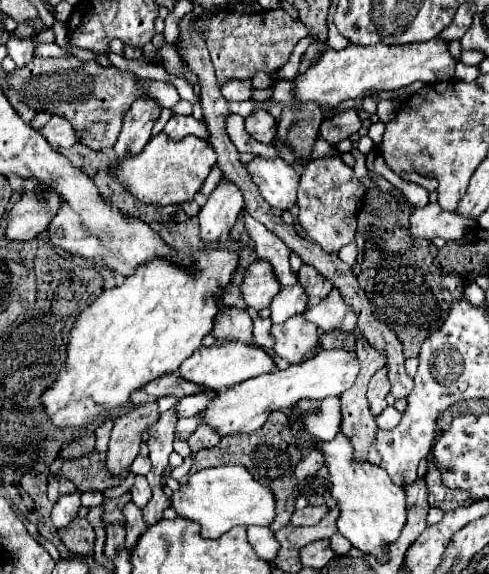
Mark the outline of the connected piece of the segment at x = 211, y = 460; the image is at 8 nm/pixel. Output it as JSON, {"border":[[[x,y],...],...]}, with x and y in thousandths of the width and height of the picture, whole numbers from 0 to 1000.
{"border":[[[573,714],[556,718],[548,735],[515,753],[515,756],[483,756],[483,760],[466,760],[454,763],[442,777],[425,780],[425,784],[409,784],[393,794],[393,822],[413,819],[413,815],[429,815],[429,812],[454,812],[454,808],[491,808],[503,812],[503,819],[519,829],[524,840],[532,840],[536,847],[552,850],[560,857],[564,868],[564,902],[560,909],[548,916],[556,927],[569,927],[577,916],[585,916],[593,909],[593,899],[601,892],[601,871],[609,864],[609,847],[605,847],[605,829],[601,829],[601,815],[613,805],[618,791],[613,780],[605,774],[605,753],[597,749],[589,725]]]}

